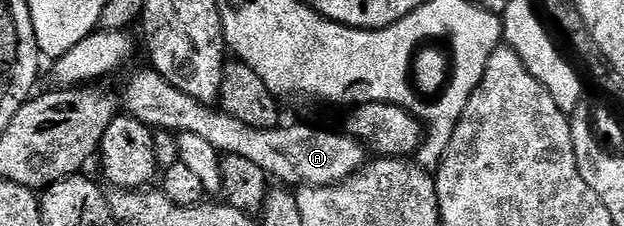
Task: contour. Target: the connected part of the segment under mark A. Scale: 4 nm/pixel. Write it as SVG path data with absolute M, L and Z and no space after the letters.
M146 68L143 74L136 75L127 84L124 110L129 117L140 120L154 130L200 136L223 155L244 156L244 160L252 160L252 164L264 168L271 179L279 178L282 181L279 183L290 188L337 186L340 182L347 182L368 162L367 147L345 132L337 134L334 130L317 130L314 126L257 130L244 124L244 120L236 120L221 108L196 100L188 96L188 92L180 92L180 88L168 84L168 80L164 80L152 68Z

